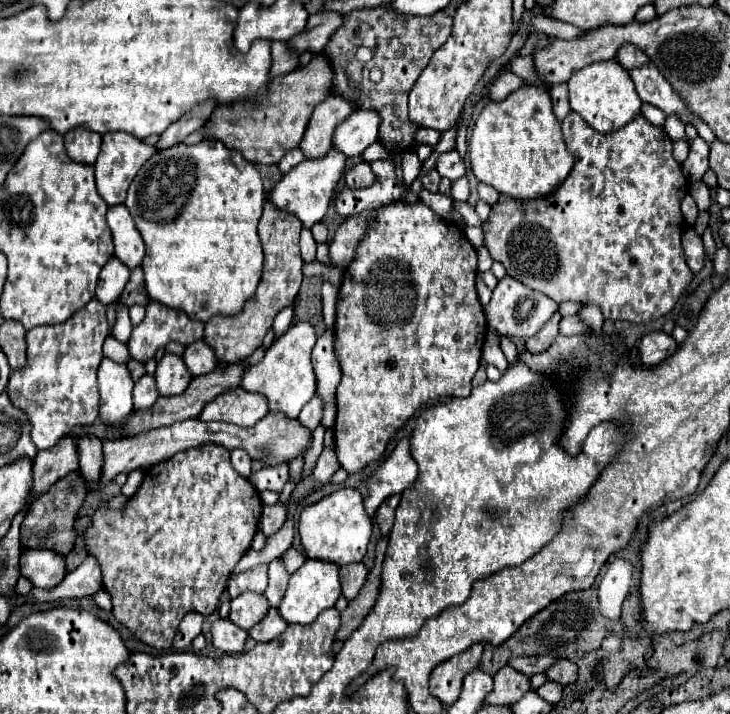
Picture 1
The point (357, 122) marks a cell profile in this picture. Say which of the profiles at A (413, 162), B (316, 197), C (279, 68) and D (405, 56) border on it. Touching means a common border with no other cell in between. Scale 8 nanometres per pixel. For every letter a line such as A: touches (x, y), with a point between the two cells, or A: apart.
A: apart
B: touches (339, 152)
C: apart
D: touches (379, 118)

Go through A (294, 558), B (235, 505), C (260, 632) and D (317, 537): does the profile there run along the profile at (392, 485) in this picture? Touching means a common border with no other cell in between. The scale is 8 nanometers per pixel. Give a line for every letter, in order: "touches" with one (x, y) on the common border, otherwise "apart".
A: apart
B: apart
C: apart
D: touches (365, 510)

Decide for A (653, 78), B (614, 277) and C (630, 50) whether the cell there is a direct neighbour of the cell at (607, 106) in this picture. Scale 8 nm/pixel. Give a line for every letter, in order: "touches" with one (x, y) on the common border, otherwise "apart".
A: touches (634, 86)
B: touches (598, 130)
C: touches (620, 64)

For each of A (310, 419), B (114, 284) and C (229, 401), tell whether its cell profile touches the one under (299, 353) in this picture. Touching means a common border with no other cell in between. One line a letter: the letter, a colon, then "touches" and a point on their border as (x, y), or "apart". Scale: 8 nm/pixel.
A: touches (305, 404)
B: apart
C: touches (256, 393)

